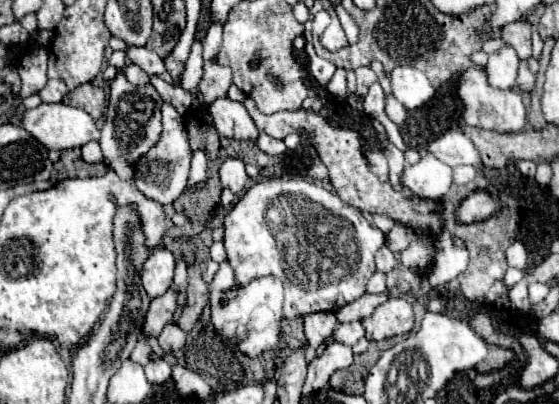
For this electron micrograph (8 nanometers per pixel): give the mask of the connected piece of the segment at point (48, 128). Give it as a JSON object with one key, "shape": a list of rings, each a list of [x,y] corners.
{"shape":[[[42,103],[40,107],[26,111],[22,125],[26,127],[26,131],[32,137],[42,141],[42,145],[46,145],[46,149],[54,149],[54,151],[76,149],[76,147],[86,145],[88,141],[100,139],[100,129],[96,127],[96,121],[84,109],[64,105],[64,103]]]}

